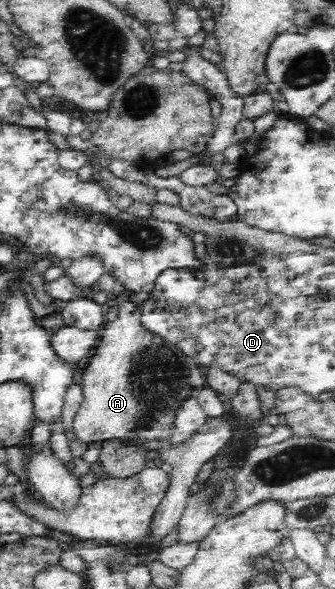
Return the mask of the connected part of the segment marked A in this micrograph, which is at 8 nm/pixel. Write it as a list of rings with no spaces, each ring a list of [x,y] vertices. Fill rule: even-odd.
[[[131,297],[119,305],[119,313],[115,321],[106,322],[99,331],[99,343],[91,356],[81,377],[84,402],[80,405],[73,421],[76,439],[89,445],[98,445],[104,440],[135,441],[136,444],[156,441],[167,441],[174,431],[175,411],[188,397],[195,396],[195,391],[204,388],[203,368],[194,358],[182,353],[178,346],[166,338],[152,333],[143,325],[143,307],[136,304]]]

